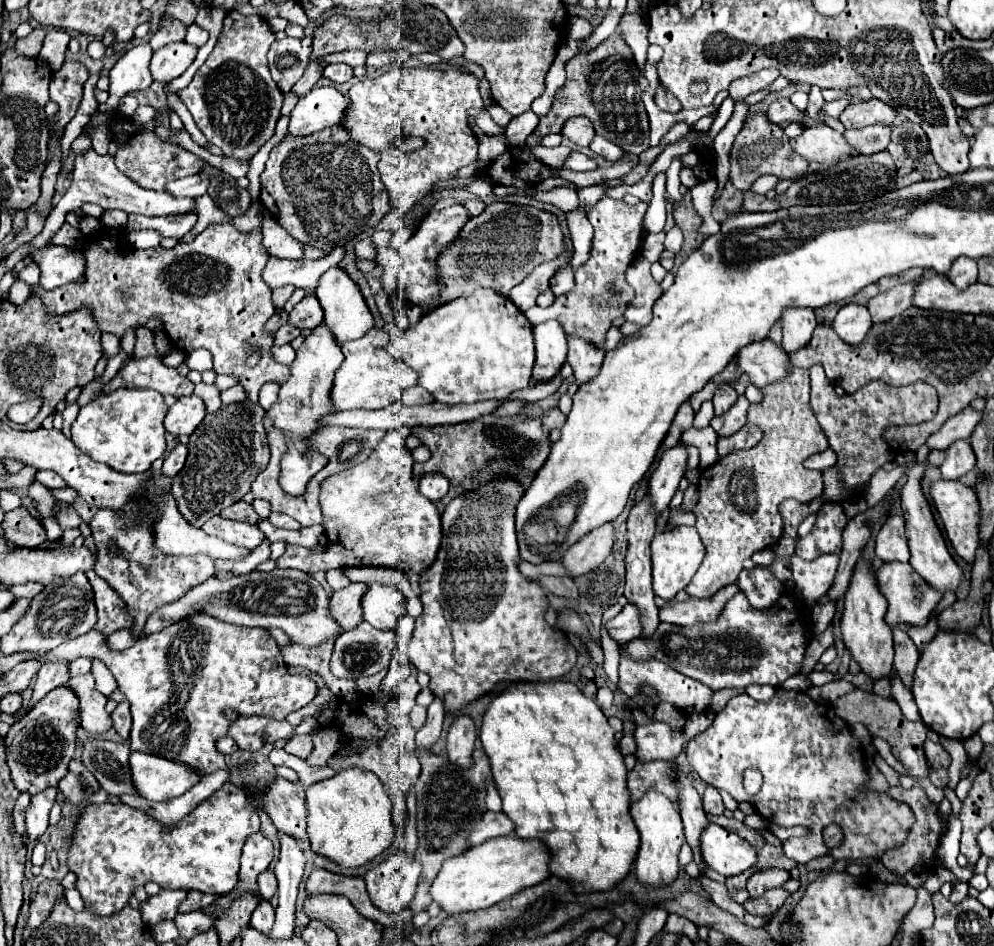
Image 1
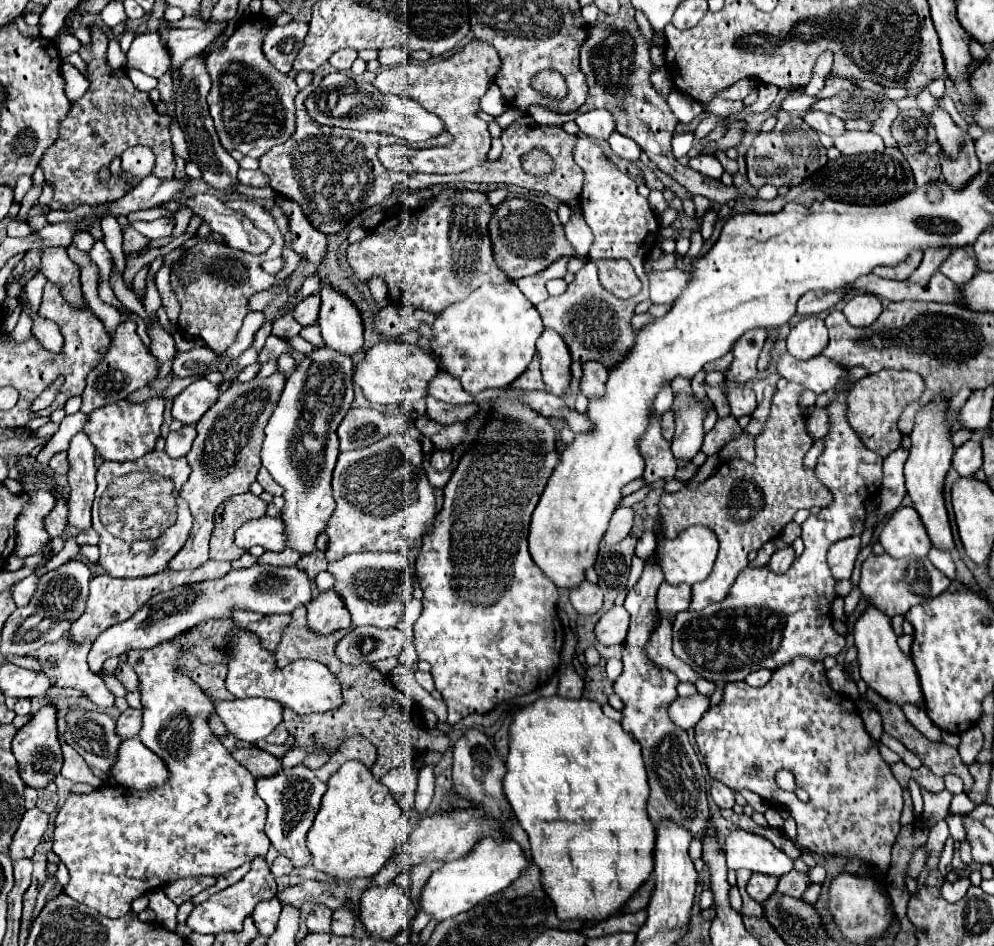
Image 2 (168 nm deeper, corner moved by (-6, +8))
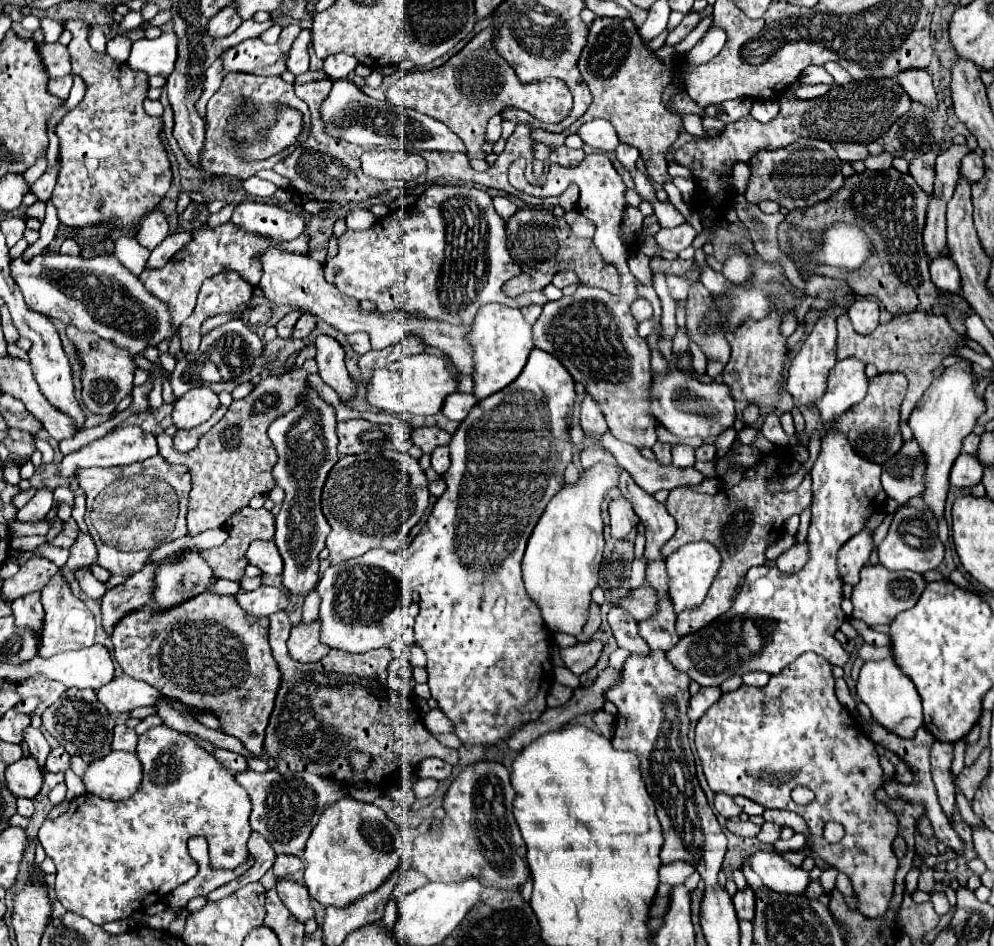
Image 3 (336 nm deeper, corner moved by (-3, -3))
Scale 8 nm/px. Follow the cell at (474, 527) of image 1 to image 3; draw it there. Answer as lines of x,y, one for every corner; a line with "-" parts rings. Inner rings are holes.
533,349
521,375
513,383
509,383
509,387
501,389
499,393
477,401
475,407
471,409
471,413
467,415
467,419
461,421
459,429
453,433
453,439
449,443
451,467
443,475
443,479
447,483
447,491
437,499
431,515
427,517
427,523
415,535
413,543
409,545
411,589
417,591
421,597
419,599
421,611
419,611
417,621
415,621
415,639
427,655
425,669
429,673
431,697
437,699
439,709
453,721
455,735
467,747
469,745
495,745
499,741
505,741
505,739
509,739
509,735
513,735
513,731
517,731
517,727
523,727
525,723
539,719
539,715
547,709
545,697
547,697
549,687
553,685
553,667
549,661
551,639
549,639
549,633
543,625
543,617
541,617
537,603
531,601
525,593
523,579
521,579
521,559
523,559
525,545
527,545
527,539
529,539
533,527
537,525
539,517
543,515
543,511
545,511
547,503
553,499
553,495
557,495
557,491
563,487
563,473
573,459
573,447
569,441
573,405
575,405
575,381
569,375
569,371
565,371
565,367
561,367
559,359
555,359
553,355
549,355
541,349

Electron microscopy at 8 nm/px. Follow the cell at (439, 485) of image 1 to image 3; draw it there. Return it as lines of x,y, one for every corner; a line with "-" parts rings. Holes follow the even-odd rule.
441,445
437,447
433,453
431,453
431,467
443,475
447,469
449,469
449,463
451,463
451,457
449,457
449,447
447,445

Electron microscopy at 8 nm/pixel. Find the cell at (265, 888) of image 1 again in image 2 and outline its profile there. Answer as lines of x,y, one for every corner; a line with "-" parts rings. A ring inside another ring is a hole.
278,856
278,858
274,860
274,864
272,864
270,870
272,870
272,876
274,876
274,878
282,878
282,876
288,876
288,874
292,872
292,864
290,864
288,858

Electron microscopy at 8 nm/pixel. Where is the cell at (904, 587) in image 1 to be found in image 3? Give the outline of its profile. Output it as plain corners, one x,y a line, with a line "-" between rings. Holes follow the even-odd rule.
865,565
861,569
861,581
853,587
853,595
851,595
853,615
851,617
861,619
869,627
889,625
897,617
897,613
901,613
905,609
911,609
919,601
925,585
927,583
919,573
889,571
883,565

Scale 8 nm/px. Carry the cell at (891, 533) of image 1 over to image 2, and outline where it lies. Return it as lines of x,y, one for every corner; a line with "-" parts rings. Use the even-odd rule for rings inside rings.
898,508
880,532
880,544
894,558
926,556
932,548
914,508

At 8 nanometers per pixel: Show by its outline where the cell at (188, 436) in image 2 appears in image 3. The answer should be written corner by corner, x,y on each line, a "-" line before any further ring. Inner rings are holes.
219,407
205,423
201,423
201,425
197,425
197,427
193,427
193,429
179,429
177,433
175,433
175,437
173,437
173,441
175,441
175,449
177,451
181,451
181,453
185,453
185,451
191,451
191,449
195,449
197,447
197,443
199,443
199,439
201,439
201,435
205,435
223,415
225,415
225,411
227,411
227,407

